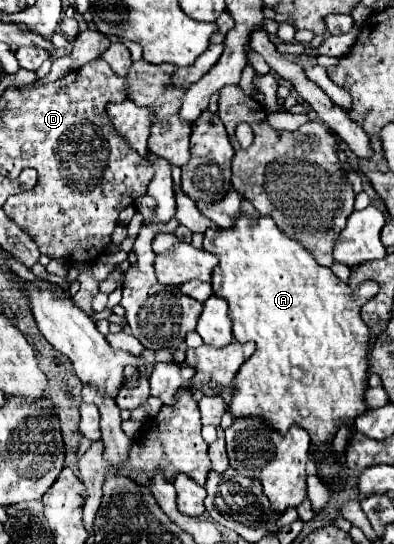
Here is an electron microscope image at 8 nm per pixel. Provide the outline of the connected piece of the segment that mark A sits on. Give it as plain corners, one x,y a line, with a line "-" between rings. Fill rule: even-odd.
240,216
230,230
206,230
204,250
218,256
218,272
212,274
212,290
230,304
232,334
238,342
256,342
256,352
242,364
234,380
234,398
230,402
232,418
262,418
268,426
286,434
290,426
306,428
310,434
310,452
318,466
318,478
332,490
340,490
348,482
344,462
334,460
328,442
334,440
340,426
348,426
348,440
354,436
356,416
368,410
364,394
368,388
368,350
370,330
360,318
360,308
378,294
376,282
364,282
358,290
340,282
328,268
318,266
314,256
296,240
290,240
268,216
256,224
248,216

